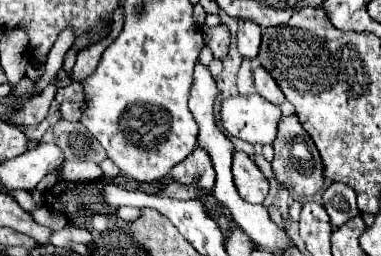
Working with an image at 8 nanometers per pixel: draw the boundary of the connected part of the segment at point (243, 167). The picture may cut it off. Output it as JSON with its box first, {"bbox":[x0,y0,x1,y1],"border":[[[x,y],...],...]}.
{"bbox":[232,152,270,204],"border":[[[234,152],[232,174],[234,174],[236,190],[246,202],[250,202],[250,204],[262,204],[264,202],[264,198],[268,196],[270,184],[268,184],[268,178],[260,172],[256,162],[248,154]]]}

